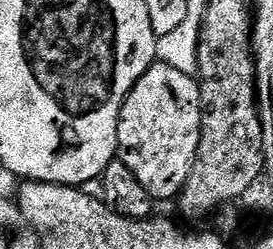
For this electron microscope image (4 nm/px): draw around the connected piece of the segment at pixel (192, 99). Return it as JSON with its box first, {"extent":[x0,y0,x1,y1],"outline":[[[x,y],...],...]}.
{"extent":[118,61,201,199],"outline":[[[156,61],[145,68],[124,98],[118,121],[118,147],[124,163],[130,165],[149,196],[168,199],[173,194],[173,198],[178,184],[192,168],[201,129],[199,82],[170,63]]]}

